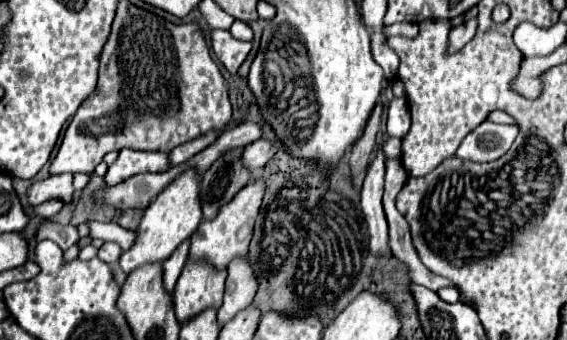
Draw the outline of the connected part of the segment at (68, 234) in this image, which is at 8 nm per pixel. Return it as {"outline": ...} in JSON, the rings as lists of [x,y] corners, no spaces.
{"outline":[[[43,220],[37,228],[35,238],[37,240],[49,238],[49,240],[57,242],[63,250],[67,250],[69,246],[73,246],[79,240],[79,234],[77,234],[75,226],[69,226],[69,224],[63,226],[63,224],[57,224],[57,222],[51,222],[51,220]]]}

